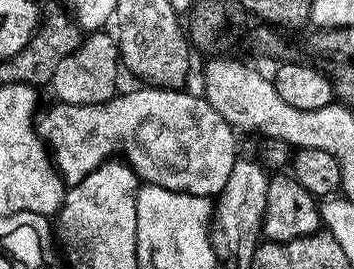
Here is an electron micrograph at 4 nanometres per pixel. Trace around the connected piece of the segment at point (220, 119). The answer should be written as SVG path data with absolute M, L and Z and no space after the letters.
M142 88L119 92L114 97L100 104L68 104L55 101L46 111L43 109L36 118L36 133L48 147L48 153L54 163L54 169L67 187L80 184L101 162L113 159L117 150L122 150L121 157L129 162L135 174L143 183L179 190L181 194L200 194L216 196L228 184L232 168L240 157L234 127L228 125L224 116L208 104L204 96L198 98L189 94L189 89L179 88Z

